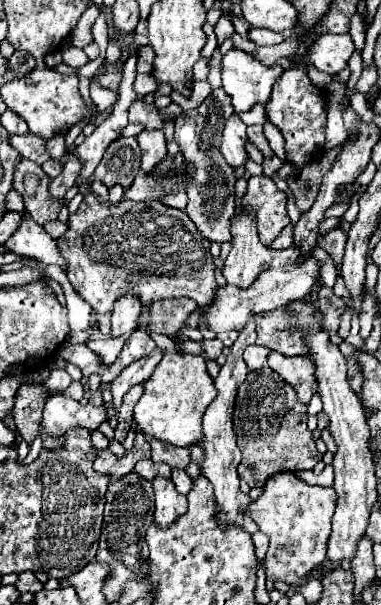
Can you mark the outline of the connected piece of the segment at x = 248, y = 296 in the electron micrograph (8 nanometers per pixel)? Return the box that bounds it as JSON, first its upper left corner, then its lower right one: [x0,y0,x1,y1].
[203,259,321,333]

